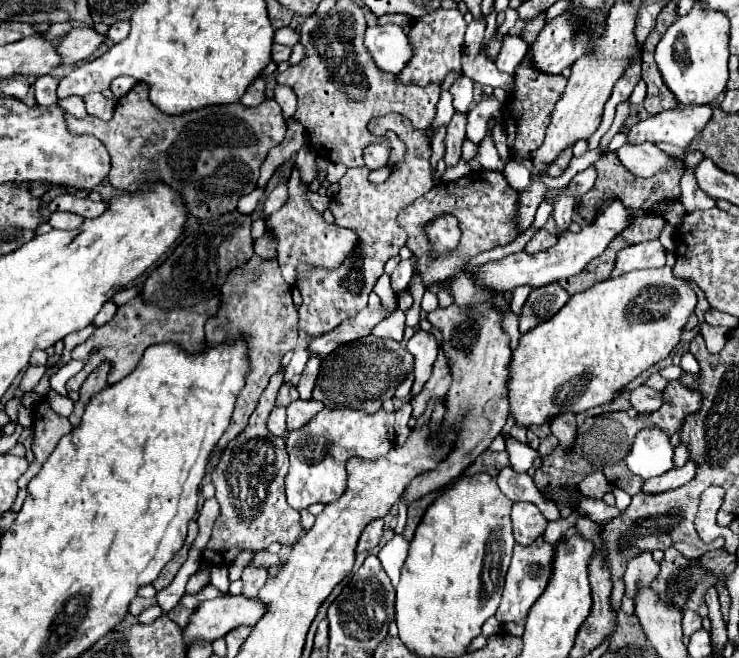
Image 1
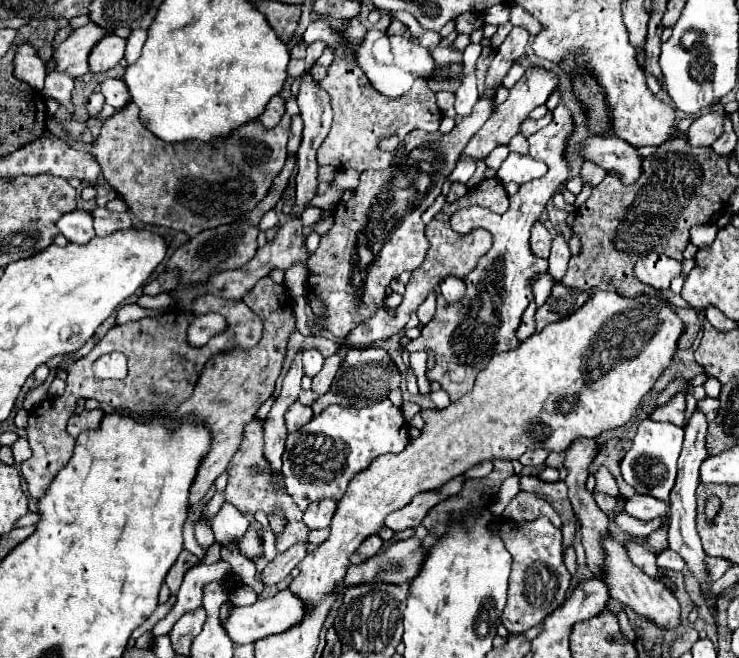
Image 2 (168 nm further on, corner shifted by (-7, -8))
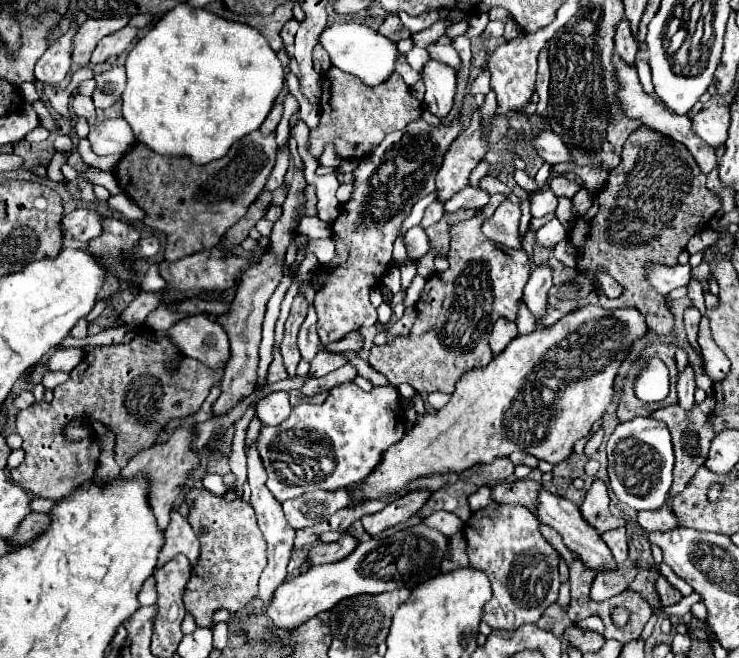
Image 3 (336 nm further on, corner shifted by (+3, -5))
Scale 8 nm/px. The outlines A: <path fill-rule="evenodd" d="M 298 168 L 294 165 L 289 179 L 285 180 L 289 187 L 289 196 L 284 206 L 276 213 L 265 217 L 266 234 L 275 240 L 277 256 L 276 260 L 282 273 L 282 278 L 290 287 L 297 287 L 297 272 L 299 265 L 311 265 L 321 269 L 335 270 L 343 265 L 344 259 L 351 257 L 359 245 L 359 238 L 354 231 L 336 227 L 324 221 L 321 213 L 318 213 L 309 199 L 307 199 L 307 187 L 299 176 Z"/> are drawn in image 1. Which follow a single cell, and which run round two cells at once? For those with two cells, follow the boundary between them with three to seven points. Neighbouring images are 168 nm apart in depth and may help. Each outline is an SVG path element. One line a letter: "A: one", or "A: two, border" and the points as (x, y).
A: one

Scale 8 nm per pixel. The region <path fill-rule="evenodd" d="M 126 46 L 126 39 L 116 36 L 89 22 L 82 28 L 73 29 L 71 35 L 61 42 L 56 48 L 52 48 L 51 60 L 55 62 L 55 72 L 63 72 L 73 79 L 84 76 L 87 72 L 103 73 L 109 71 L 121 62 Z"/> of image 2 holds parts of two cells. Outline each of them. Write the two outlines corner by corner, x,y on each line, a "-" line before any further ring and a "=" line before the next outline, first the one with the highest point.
89,22
82,28
73,29
71,35
52,48
51,60
55,62
55,72
63,72
73,79
84,76
90,71
88,56
99,39
105,37
108,31
=
112,32
105,34
92,47
88,56
88,65
91,72
103,73
109,71
121,62
126,46
126,39
116,36

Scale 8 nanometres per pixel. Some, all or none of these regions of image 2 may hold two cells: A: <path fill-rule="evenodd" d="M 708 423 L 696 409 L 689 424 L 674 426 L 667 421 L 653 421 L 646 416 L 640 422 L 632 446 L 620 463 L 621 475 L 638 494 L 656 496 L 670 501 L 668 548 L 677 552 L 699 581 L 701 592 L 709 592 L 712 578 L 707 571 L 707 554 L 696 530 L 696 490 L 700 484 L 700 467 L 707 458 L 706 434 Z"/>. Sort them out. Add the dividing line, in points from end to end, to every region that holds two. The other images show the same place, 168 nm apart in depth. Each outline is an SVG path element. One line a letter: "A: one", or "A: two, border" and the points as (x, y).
A: two, border (684, 427), (681, 451), (676, 461), (676, 475), (668, 500)

